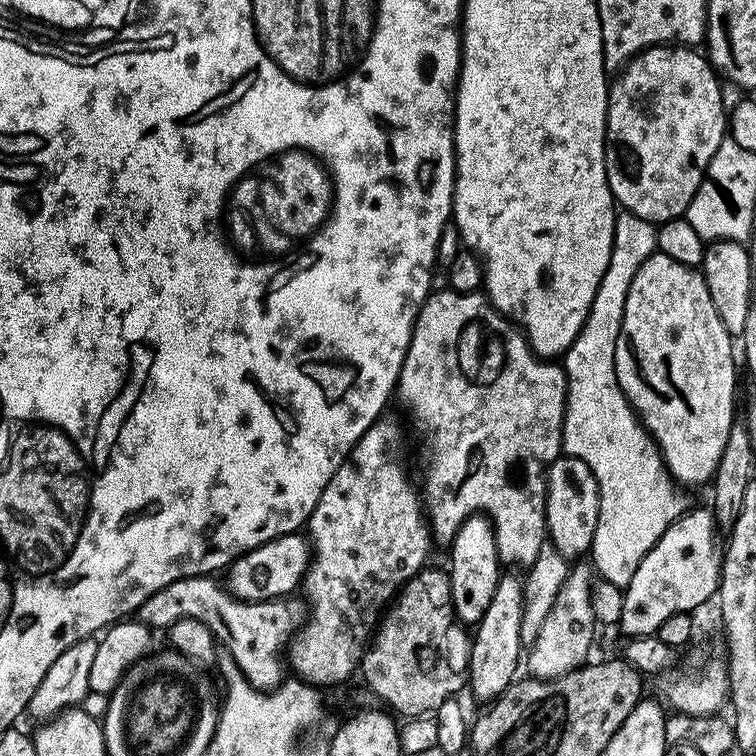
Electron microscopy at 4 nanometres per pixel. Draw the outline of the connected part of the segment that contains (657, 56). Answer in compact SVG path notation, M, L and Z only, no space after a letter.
M657 46L648 48L632 57L619 72L615 73L608 89L608 117L604 131L604 165L608 188L612 192L612 199L625 212L638 214L638 218L646 218L659 226L667 220L681 219L687 213L690 202L708 174L710 158L714 158L714 150L718 150L726 140L726 109L722 100L722 80L717 69L713 68L707 55L696 53L692 46Z

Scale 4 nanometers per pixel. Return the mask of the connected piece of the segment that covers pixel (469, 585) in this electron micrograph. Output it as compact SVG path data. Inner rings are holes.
M483 514L468 516L466 522L462 522L458 534L453 538L450 551L452 553L448 556L446 571L456 618L465 626L474 626L480 621L482 614L486 614L486 606L490 606L494 598L494 590L502 575L492 521Z

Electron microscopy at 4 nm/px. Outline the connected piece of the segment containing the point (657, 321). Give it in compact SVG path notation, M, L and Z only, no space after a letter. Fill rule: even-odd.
M658 251L653 252L650 258L646 258L646 262L642 262L642 266L638 266L638 274L634 274L634 282L630 282L630 294L626 294L626 310L622 314L622 326L616 339L614 366L616 367L616 377L626 398L639 416L640 423L644 425L659 446L664 464L667 465L668 472L677 483L705 483L704 485L707 485L713 479L719 459L722 458L726 448L733 417L738 412L736 409L736 360L732 357L732 340L734 340L733 333L728 332L726 326L722 326L722 318L718 318L718 310L714 310L714 298L710 298L710 290L704 281L703 271L686 266L682 262L674 262L674 258Z

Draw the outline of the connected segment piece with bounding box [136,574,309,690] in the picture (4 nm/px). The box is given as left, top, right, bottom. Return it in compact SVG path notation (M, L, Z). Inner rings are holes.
M211 575L189 576L178 579L156 591L136 611L137 619L151 629L164 630L178 620L197 620L210 629L222 645L223 651L232 656L242 674L256 688L271 690L286 679L286 649L296 633L304 627L309 609L303 599L281 598L258 601L239 600Z

